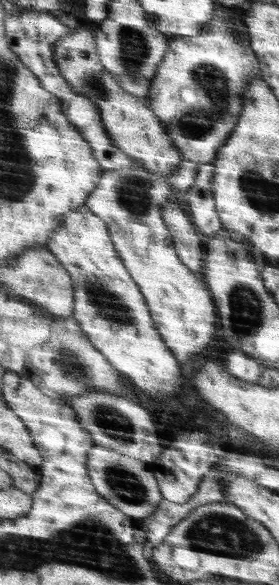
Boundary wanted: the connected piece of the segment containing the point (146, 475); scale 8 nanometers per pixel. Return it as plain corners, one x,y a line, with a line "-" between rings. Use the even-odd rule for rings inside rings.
95,447
91,451
91,477
95,479
95,485
99,487
99,493
111,503
115,504
120,511
129,515
133,519
145,519
149,515
154,515
165,499
157,481
157,475
149,469
147,463
133,459
129,455
121,455
109,447

